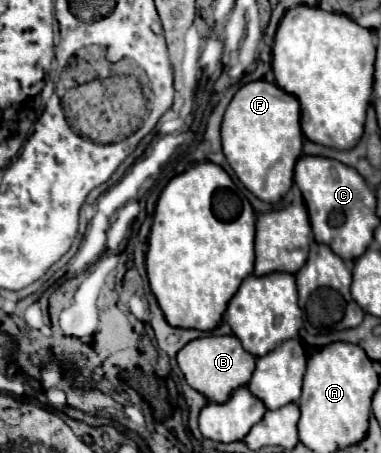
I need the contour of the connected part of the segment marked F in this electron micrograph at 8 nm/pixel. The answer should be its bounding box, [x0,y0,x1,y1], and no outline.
[222,81,302,203]

